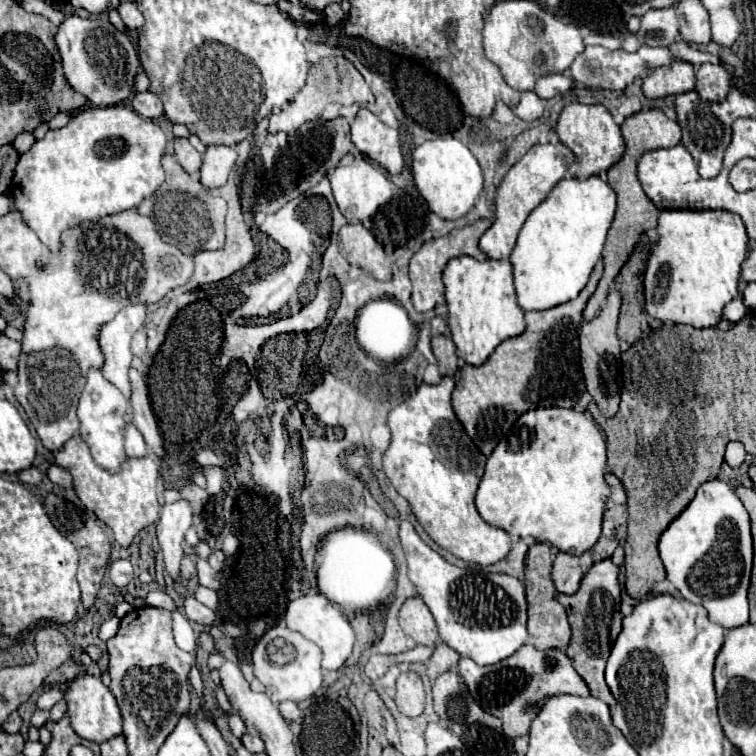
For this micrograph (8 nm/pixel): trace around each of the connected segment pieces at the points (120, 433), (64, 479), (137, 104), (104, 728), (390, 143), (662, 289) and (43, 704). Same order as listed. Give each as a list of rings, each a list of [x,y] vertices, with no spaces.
[[[92,368],[88,370],[88,378],[86,378],[86,386],[84,392],[80,396],[80,404],[78,404],[78,420],[80,420],[80,428],[78,434],[84,438],[84,442],[90,448],[90,454],[94,458],[94,462],[98,466],[102,466],[104,470],[116,474],[122,470],[122,464],[126,462],[126,454],[124,454],[124,428],[126,428],[126,420],[128,420],[128,400],[122,396],[122,392],[110,384],[100,370]]]
[[[50,466],[48,478],[52,480],[52,484],[56,484],[56,486],[60,486],[60,488],[64,488],[64,490],[72,490],[72,488],[74,488],[70,472],[64,470],[64,468],[60,468],[60,466]]]
[[[136,92],[134,100],[132,100],[132,108],[144,118],[156,120],[156,118],[164,116],[162,100],[154,92]]]
[[[90,674],[76,676],[72,682],[68,682],[64,690],[64,700],[68,704],[68,716],[72,720],[72,728],[80,738],[100,744],[108,738],[114,738],[116,734],[122,734],[122,716],[116,698],[98,676],[90,676]]]
[[[360,108],[356,114],[352,124],[352,142],[362,154],[384,166],[392,176],[406,168],[398,130],[382,124],[380,118],[366,108]]]
[[[662,210],[660,218],[658,218],[658,234],[660,240],[656,244],[656,248],[650,254],[648,266],[646,266],[646,274],[644,274],[644,292],[646,292],[646,312],[662,322],[676,322],[676,324],[688,324],[694,328],[714,328],[720,320],[722,320],[722,310],[724,306],[734,300],[738,296],[738,278],[742,274],[742,262],[748,256],[748,234],[744,228],[744,222],[738,214],[732,214],[728,210]]]
[[[58,688],[46,690],[46,692],[40,694],[40,698],[38,698],[38,702],[36,702],[36,708],[38,708],[38,710],[50,710],[60,698],[62,698],[62,690],[58,690]]]

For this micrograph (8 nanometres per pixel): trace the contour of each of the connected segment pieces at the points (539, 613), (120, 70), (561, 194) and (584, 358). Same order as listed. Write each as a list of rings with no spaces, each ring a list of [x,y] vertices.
[[[534,544],[526,554],[526,600],[528,600],[528,634],[532,636],[532,646],[538,650],[560,648],[566,650],[570,642],[570,626],[566,620],[564,606],[554,598],[556,590],[550,578],[552,554],[548,544]]]
[[[68,16],[56,34],[56,44],[62,56],[62,68],[68,84],[84,94],[94,106],[114,106],[124,102],[134,92],[134,78],[140,70],[138,52],[130,38],[116,30],[106,18]]]
[[[598,176],[578,180],[562,178],[532,210],[510,254],[514,286],[522,310],[548,310],[574,300],[586,286],[590,272],[602,256],[606,232],[616,212],[616,192]]]
[[[610,290],[608,294],[608,302],[606,306],[600,310],[600,314],[592,320],[582,324],[580,328],[580,362],[582,362],[582,374],[584,374],[584,382],[586,382],[586,390],[592,394],[594,402],[598,404],[598,408],[602,410],[602,414],[606,418],[612,418],[618,410],[618,402],[620,398],[608,398],[602,390],[602,374],[600,374],[600,362],[604,360],[606,354],[616,356],[618,350],[618,336],[616,336],[616,324],[618,324],[618,314],[620,314],[620,294],[616,290]]]

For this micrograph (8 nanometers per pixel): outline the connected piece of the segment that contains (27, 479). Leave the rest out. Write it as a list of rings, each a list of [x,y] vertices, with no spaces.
[[[32,466],[32,468],[28,468],[28,470],[22,470],[20,474],[18,474],[18,478],[24,482],[24,484],[40,484],[42,480],[44,480],[44,472],[40,472],[36,466]]]

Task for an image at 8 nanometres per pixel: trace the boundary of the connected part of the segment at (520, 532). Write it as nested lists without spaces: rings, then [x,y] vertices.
[[[538,408],[524,412],[516,422],[516,432],[504,438],[490,458],[486,460],[484,476],[476,492],[478,514],[496,528],[506,530],[510,536],[532,536],[536,542],[550,542],[560,552],[580,556],[590,550],[600,538],[602,510],[610,496],[610,488],[604,480],[606,444],[592,418],[584,412],[566,408]]]

